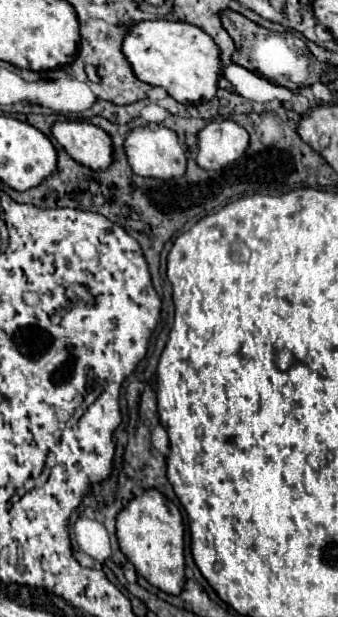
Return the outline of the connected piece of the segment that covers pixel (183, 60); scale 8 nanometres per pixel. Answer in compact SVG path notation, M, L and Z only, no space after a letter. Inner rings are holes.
M140 20L128 26L128 34L122 40L122 54L132 68L132 74L138 76L142 82L152 86L162 86L172 98L178 102L206 102L216 96L216 80L220 76L220 58L218 46L214 40L202 32L198 26L188 22L172 22L172 20Z

